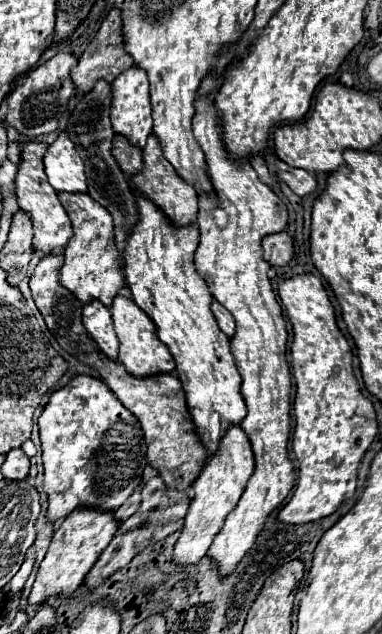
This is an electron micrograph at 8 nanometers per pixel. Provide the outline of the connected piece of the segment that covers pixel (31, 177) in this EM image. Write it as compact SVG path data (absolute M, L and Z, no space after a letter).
M26 142L22 146L22 160L16 174L16 198L20 208L30 216L30 222L34 228L34 242L32 242L34 248L44 254L50 254L50 252L60 252L66 246L66 242L72 236L72 224L66 210L58 202L56 190L46 180L44 166L42 166L42 156L46 148L48 144L44 142Z

